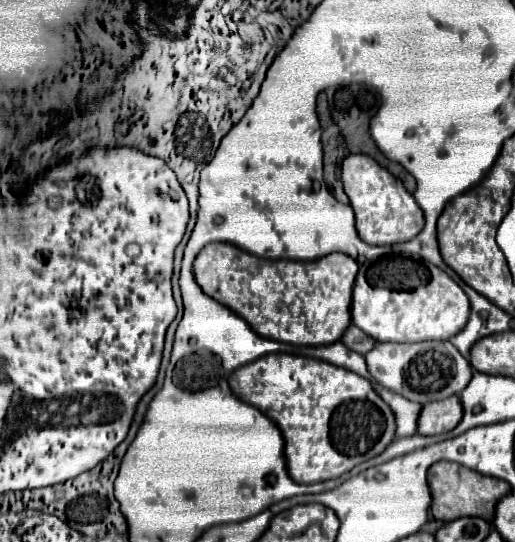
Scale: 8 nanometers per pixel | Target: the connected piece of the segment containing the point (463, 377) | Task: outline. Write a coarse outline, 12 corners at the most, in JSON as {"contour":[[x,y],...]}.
{"contour":[[450,341],[378,343],[380,385],[422,405],[458,395],[470,363]]}

